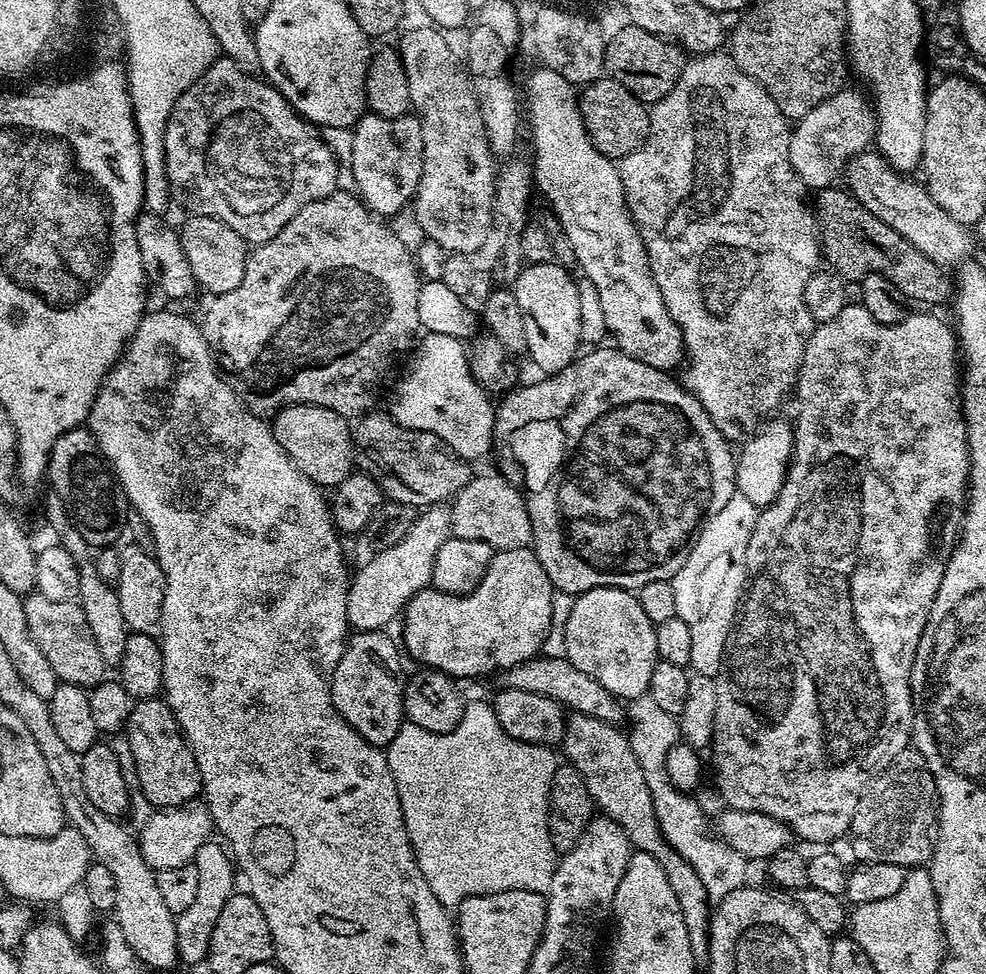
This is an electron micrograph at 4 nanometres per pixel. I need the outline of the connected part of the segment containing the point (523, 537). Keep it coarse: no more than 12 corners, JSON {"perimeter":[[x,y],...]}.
{"perimeter":[[473,475],[451,501],[451,535],[529,547],[525,493]]}

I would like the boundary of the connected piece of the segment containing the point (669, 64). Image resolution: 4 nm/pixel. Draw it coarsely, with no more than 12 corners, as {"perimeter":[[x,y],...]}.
{"perimeter":[[629,23],[607,37],[604,72],[645,106],[682,74],[675,39]]}

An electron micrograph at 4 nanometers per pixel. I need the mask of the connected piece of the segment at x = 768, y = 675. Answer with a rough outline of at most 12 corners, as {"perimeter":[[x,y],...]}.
{"perimeter":[[817,323],[710,743],[816,846],[914,736],[953,325]]}

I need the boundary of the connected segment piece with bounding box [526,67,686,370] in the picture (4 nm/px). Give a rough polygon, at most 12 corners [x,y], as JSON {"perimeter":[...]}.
{"perimeter":[[528,80],[530,175],[594,282],[615,347],[679,369],[620,169],[578,92]]}

